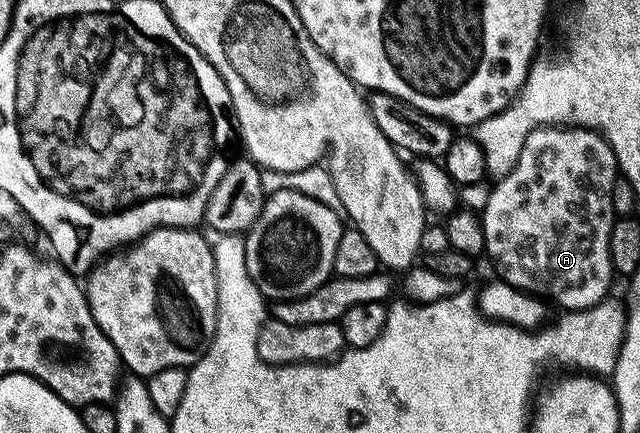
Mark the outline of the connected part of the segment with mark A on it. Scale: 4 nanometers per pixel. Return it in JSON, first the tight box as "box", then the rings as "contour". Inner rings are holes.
{"box":[481,126,617,312],"contour":[[[544,126],[535,128],[529,138],[525,138],[525,146],[521,146],[521,154],[508,176],[502,177],[499,184],[487,196],[487,205],[481,211],[483,233],[485,234],[485,256],[491,259],[495,267],[494,275],[504,280],[509,286],[520,288],[522,292],[529,292],[538,296],[552,305],[560,304],[560,309],[576,312],[582,308],[588,308],[608,299],[611,288],[611,276],[613,269],[609,258],[609,234],[615,225],[616,215],[613,210],[613,182],[617,178],[617,165],[615,155],[604,136],[596,132],[594,128],[581,128],[578,126]]]}

